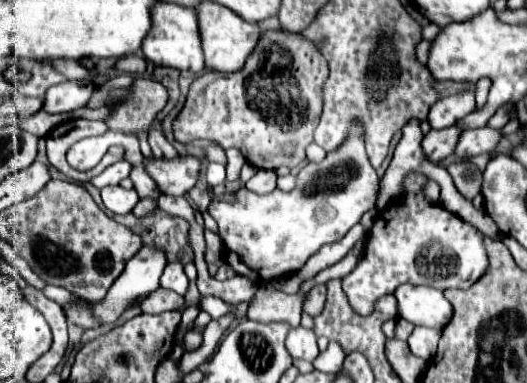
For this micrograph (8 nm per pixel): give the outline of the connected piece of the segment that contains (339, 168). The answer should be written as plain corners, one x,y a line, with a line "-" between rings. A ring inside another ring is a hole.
352,120
348,128
348,138
334,152
328,152
322,162
318,164
308,162
296,178
298,178
296,188
290,192
282,192
276,188
270,194
258,196
256,192
250,192
248,188
240,188
234,192
234,202
212,202
208,206
208,214
220,226
220,236
226,246
226,262
240,276
246,276
254,282
258,280
270,282
278,276
298,272
306,264
306,260
312,254
316,254
322,246
342,240
344,234
354,224
360,222
362,214
374,206
376,192
378,192
378,174
366,156
364,126

